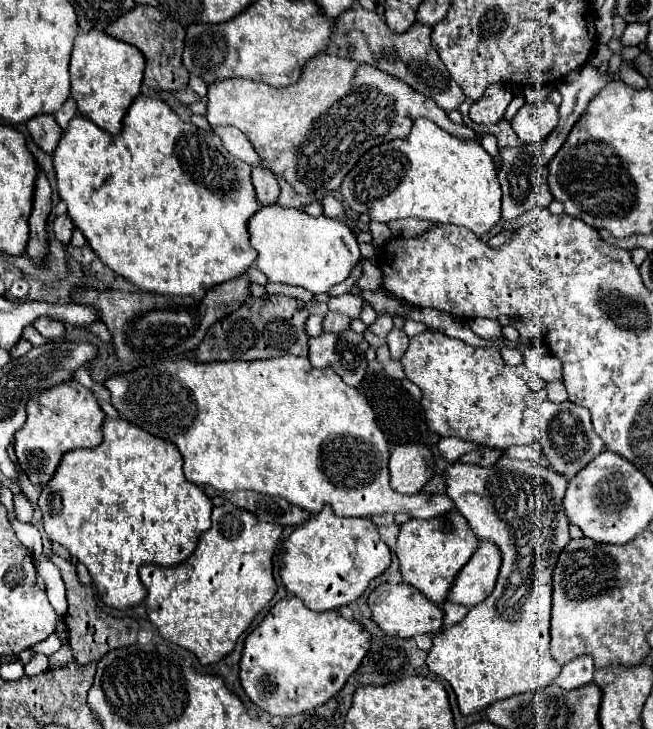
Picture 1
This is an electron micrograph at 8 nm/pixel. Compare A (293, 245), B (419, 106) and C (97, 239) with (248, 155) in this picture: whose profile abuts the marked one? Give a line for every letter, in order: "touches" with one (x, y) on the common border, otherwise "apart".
A: apart
B: touches (243, 135)
C: touches (228, 149)

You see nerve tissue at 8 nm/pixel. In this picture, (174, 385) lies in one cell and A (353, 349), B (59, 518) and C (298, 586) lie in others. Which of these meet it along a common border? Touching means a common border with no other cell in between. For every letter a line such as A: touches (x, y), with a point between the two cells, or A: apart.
A: touches (333, 371)
B: touches (167, 441)
C: touches (337, 514)

